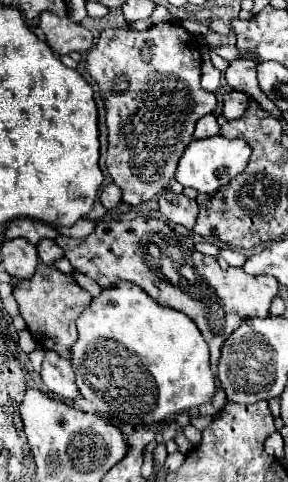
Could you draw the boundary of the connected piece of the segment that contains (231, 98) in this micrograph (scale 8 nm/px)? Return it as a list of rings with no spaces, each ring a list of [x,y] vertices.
[[[230,91],[224,95],[224,105],[222,105],[222,115],[230,121],[230,119],[238,119],[242,117],[242,113],[246,111],[248,105],[248,95],[240,93],[240,91]]]

